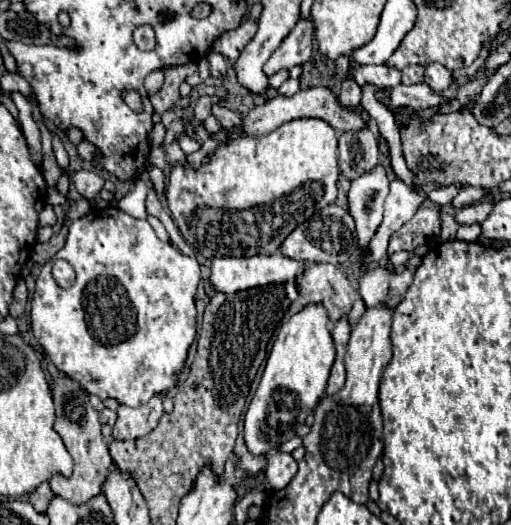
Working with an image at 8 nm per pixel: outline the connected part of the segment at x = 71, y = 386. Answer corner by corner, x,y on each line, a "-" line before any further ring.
60,375
60,377
52,379
50,391
52,391
54,405
56,405
54,429
62,437
68,453
74,459
72,475
70,477
64,477
64,475
58,475
58,473
52,475
50,487
56,495
68,499
70,503
80,505
80,503
84,503
84,501
88,501
88,499
92,499
94,495
100,493
100,485
104,483
104,479
110,473
112,457
108,453
108,443
106,443
104,435
100,433
98,411
90,405
88,393
84,393
84,389
76,381
72,381
68,375

